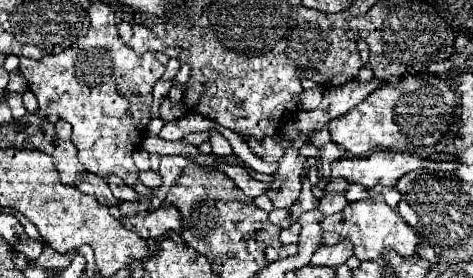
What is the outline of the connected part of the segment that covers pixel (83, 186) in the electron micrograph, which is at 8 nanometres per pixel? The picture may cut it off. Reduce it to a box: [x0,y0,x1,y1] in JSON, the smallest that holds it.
[76,174,120,206]

